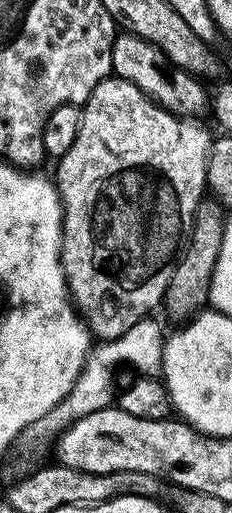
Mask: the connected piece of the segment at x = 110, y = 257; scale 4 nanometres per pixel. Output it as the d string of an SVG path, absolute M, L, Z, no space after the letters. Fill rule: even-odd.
M110 77L104 79L91 93L91 97L81 107L81 124L79 133L75 133L75 141L67 153L60 156L55 174L57 190L61 192L61 210L63 212L63 230L61 232L61 268L65 271L65 283L69 286L69 294L75 304L82 320L87 324L98 340L108 341L123 337L127 329L146 318L156 307L162 306L165 290L171 281L171 273L175 273L177 261L185 245L189 241L189 230L193 224L193 214L199 201L206 194L207 165L209 164L209 148L211 134L203 124L197 123L196 118L182 118L182 123L177 120L174 112L166 111L159 103L154 103L148 95L141 92L138 87L131 85L125 79Z

